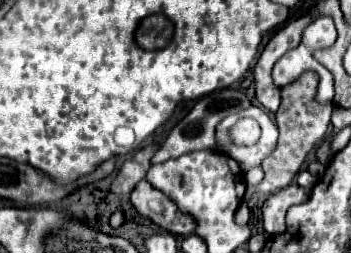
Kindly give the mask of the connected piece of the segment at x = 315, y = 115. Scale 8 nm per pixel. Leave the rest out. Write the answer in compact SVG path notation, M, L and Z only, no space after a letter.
M307 72L297 82L281 88L281 106L275 114L277 128L279 128L279 142L277 142L275 152L263 162L265 178L255 188L249 188L247 196L269 194L269 192L289 186L295 174L299 172L305 156L315 148L315 144L319 144L325 138L333 106L323 106L315 102L315 86L317 86L317 76L313 72Z

